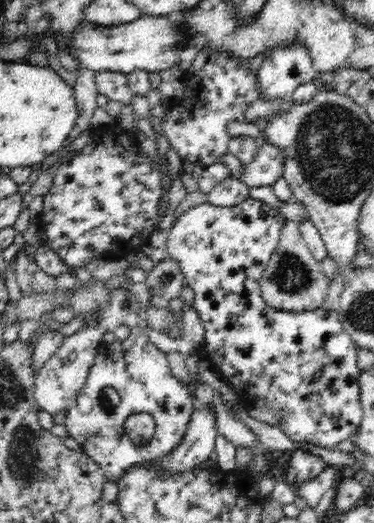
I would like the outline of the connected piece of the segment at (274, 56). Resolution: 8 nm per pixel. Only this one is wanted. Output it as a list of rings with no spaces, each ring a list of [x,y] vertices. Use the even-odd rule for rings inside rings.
[[[279,44],[275,46],[263,60],[262,65],[256,71],[257,90],[263,98],[285,98],[290,96],[299,85],[315,81],[319,76],[313,68],[309,50],[305,44]]]

